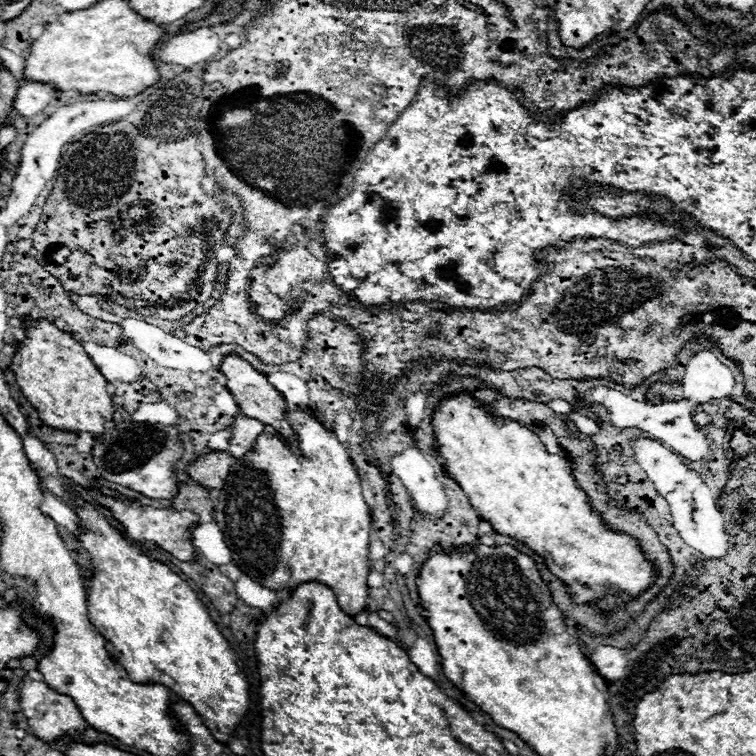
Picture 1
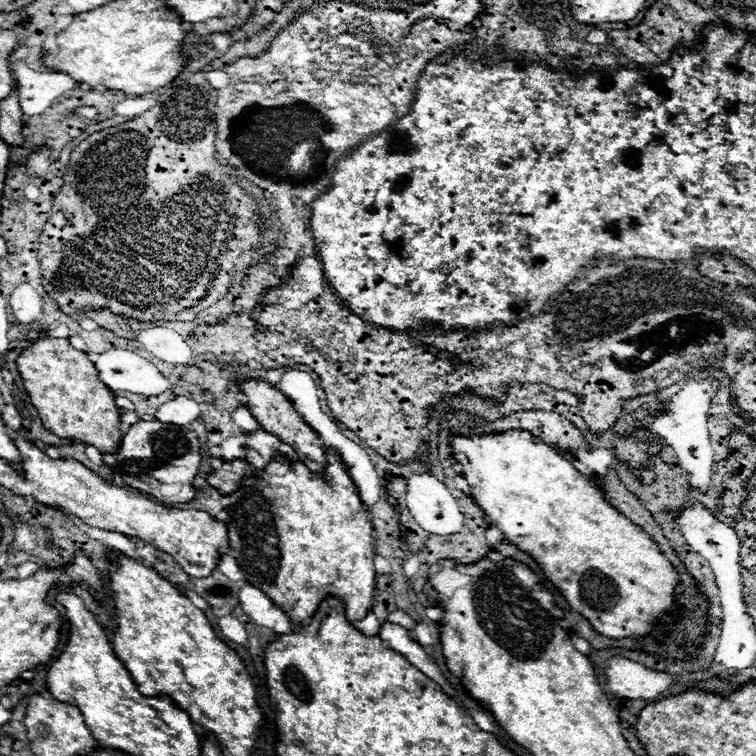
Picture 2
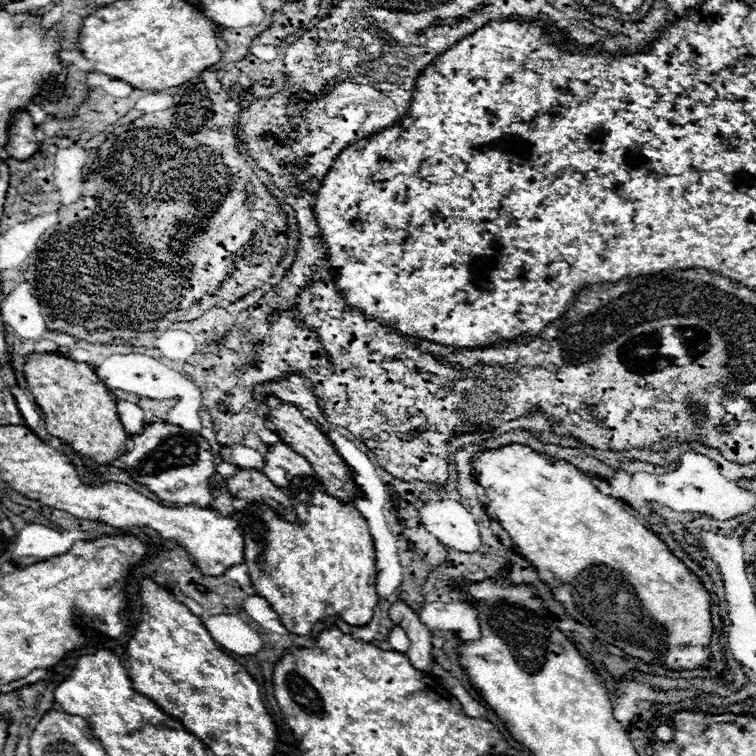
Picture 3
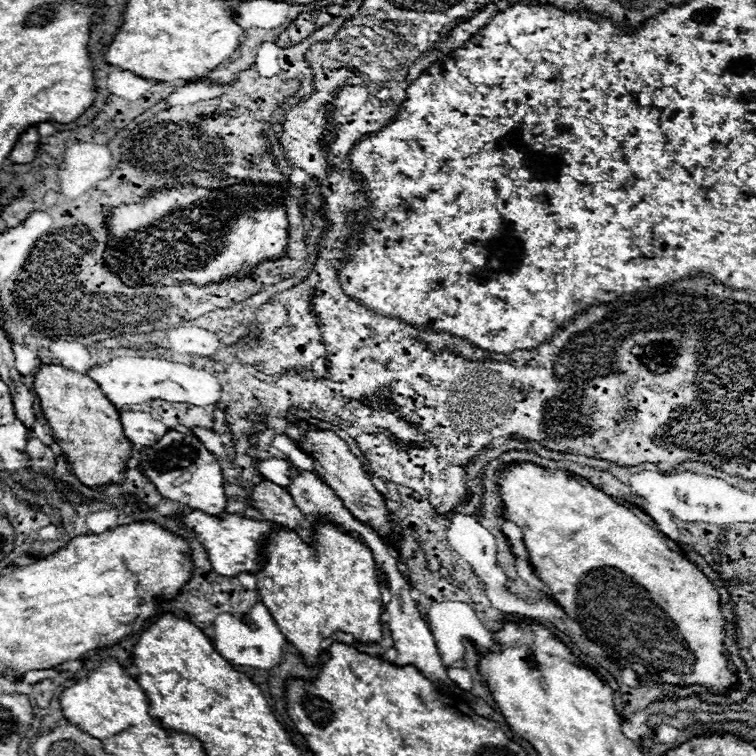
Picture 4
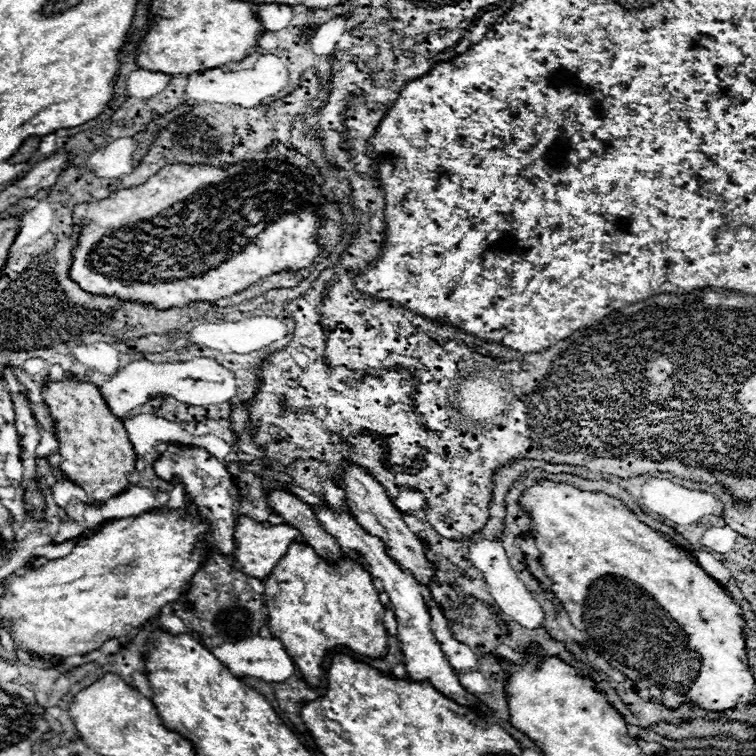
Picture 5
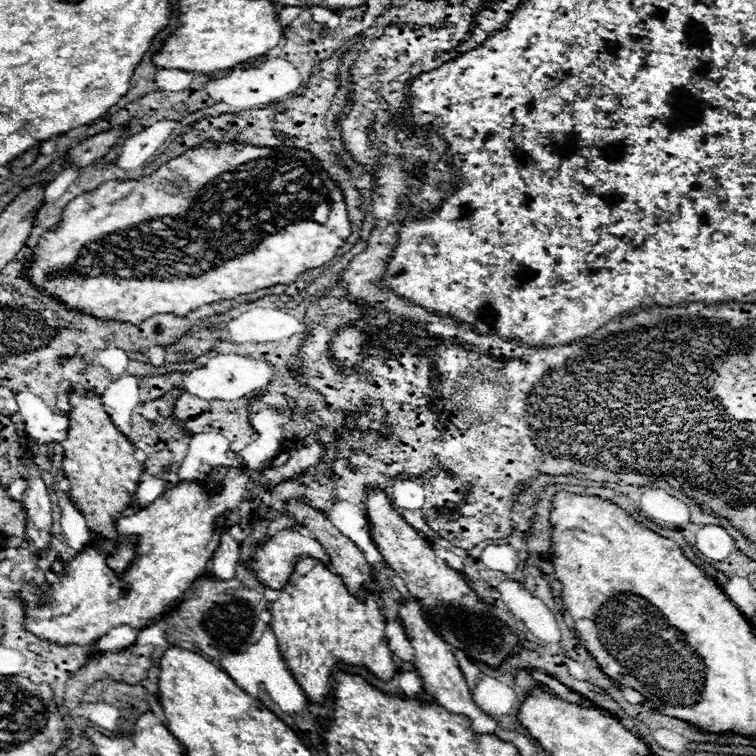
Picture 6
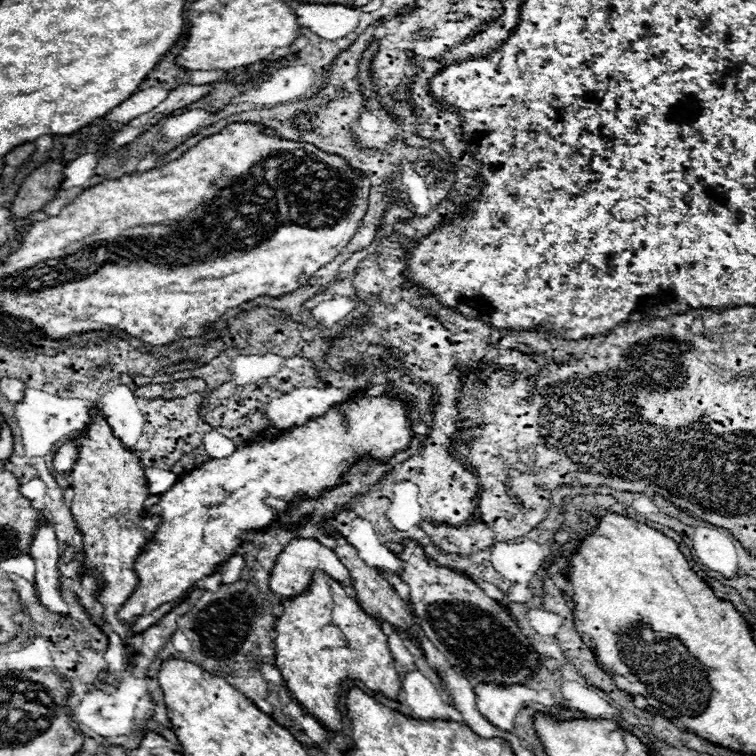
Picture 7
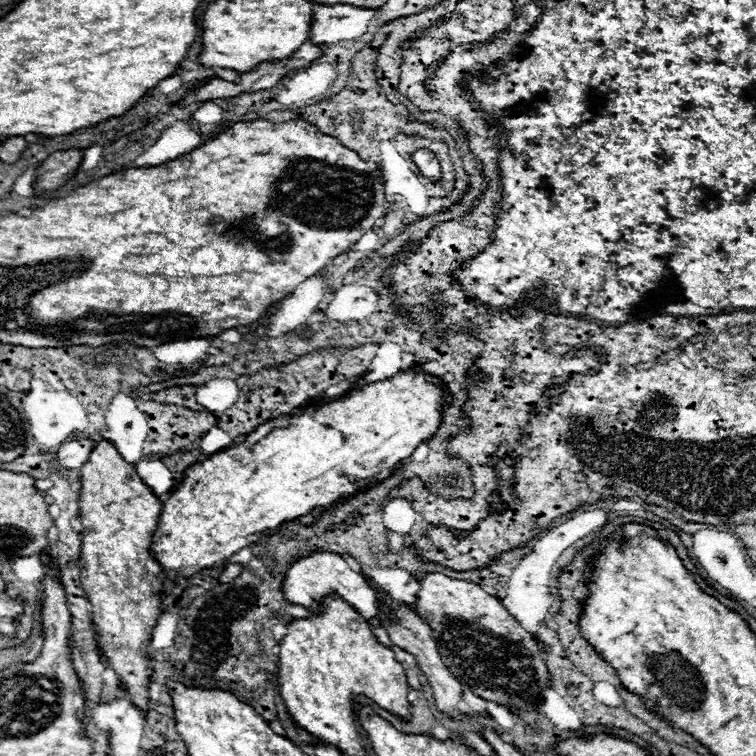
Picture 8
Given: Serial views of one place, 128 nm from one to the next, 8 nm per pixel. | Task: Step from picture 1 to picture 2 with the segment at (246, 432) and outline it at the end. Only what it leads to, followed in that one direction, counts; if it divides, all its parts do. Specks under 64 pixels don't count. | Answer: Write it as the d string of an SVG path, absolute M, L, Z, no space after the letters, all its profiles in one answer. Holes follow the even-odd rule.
M260 428L246 434L246 460L254 468L264 468L272 456L286 456L290 460L298 460L298 454L270 432Z

